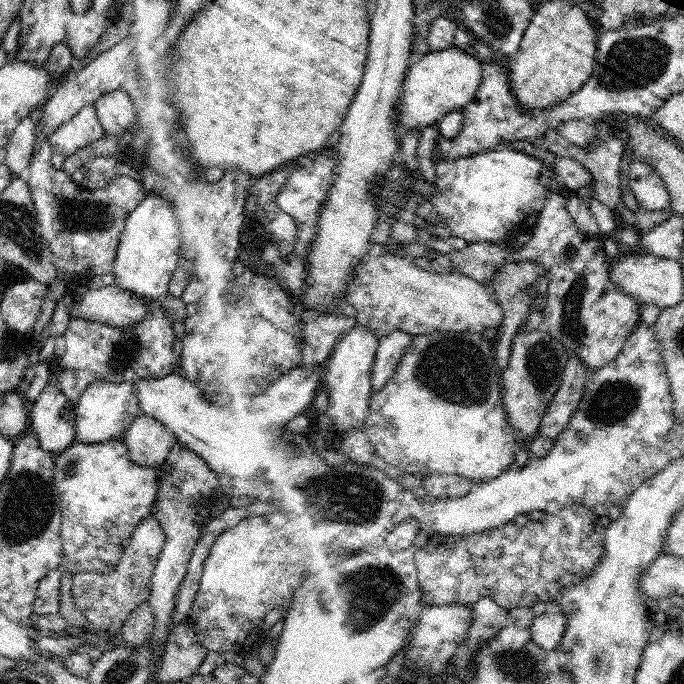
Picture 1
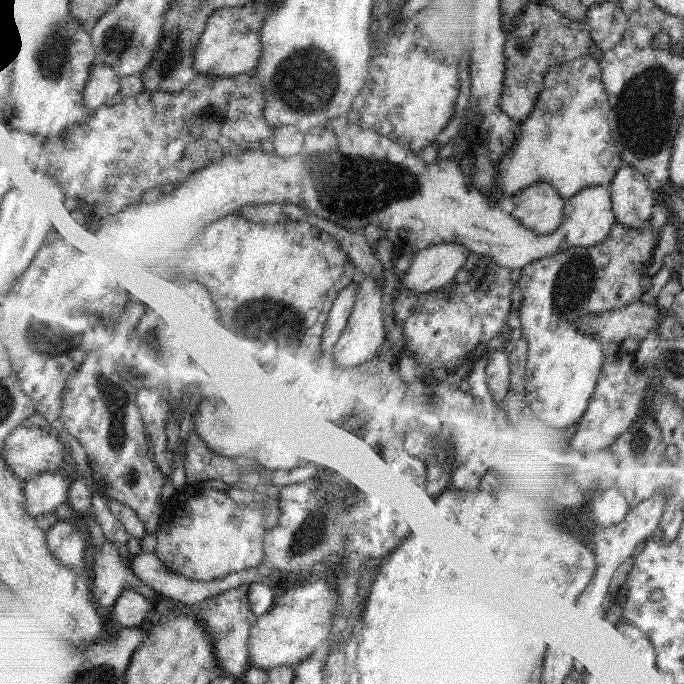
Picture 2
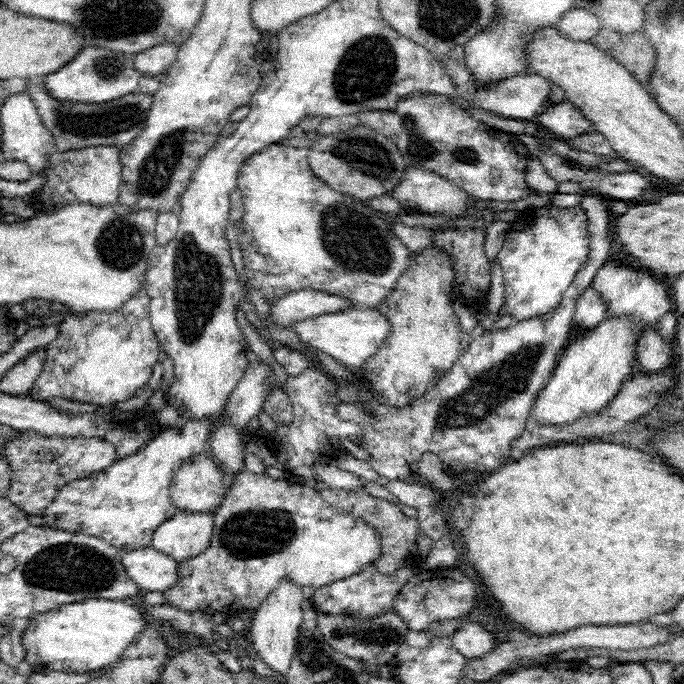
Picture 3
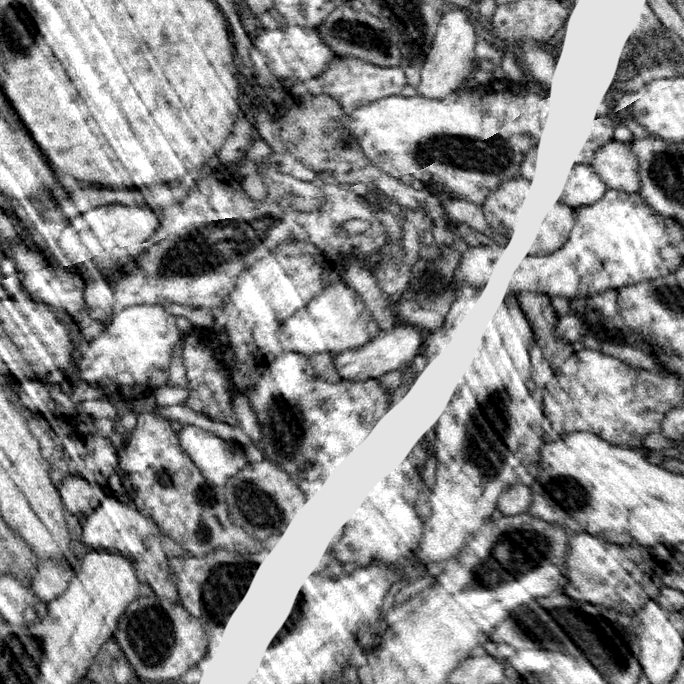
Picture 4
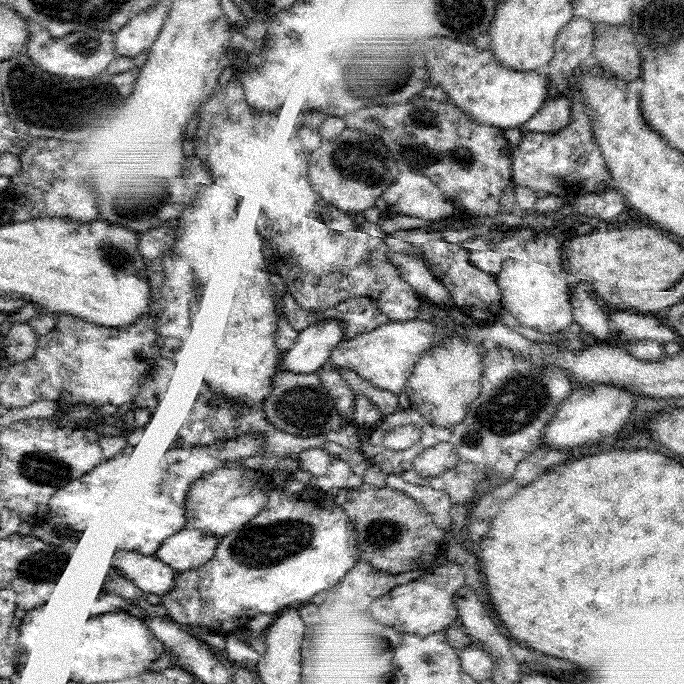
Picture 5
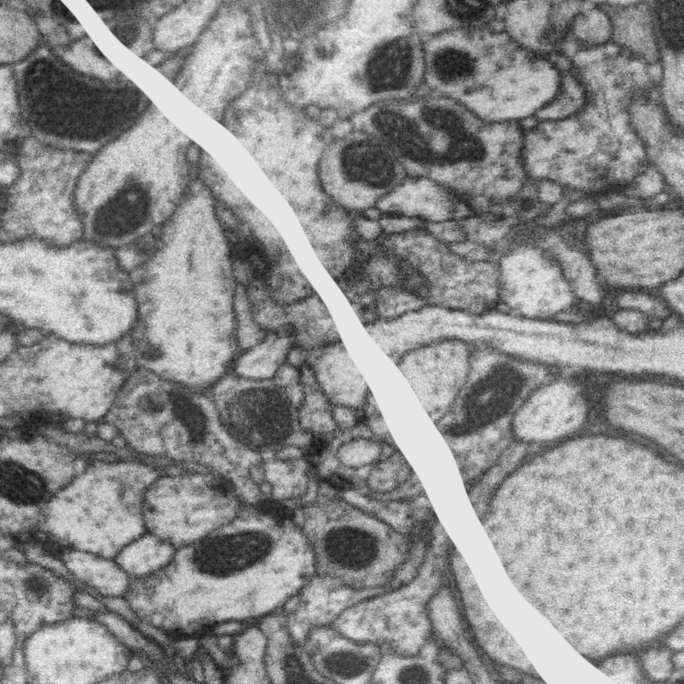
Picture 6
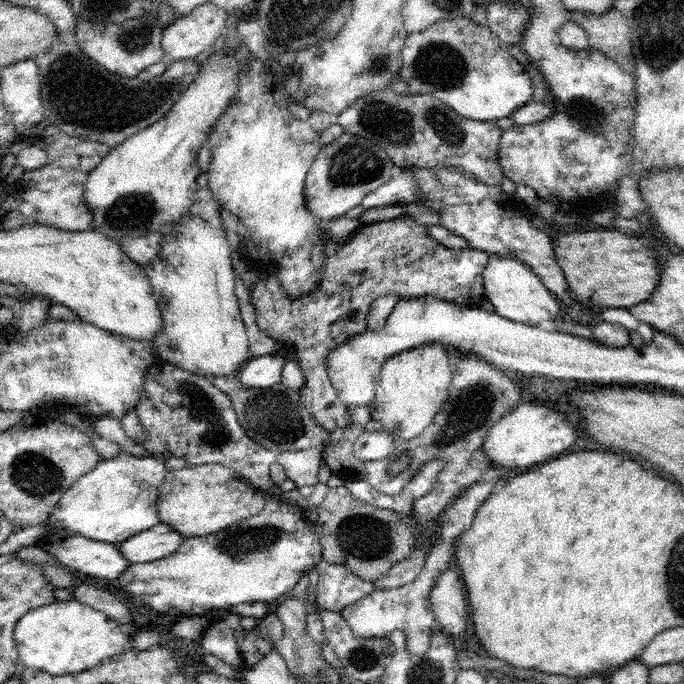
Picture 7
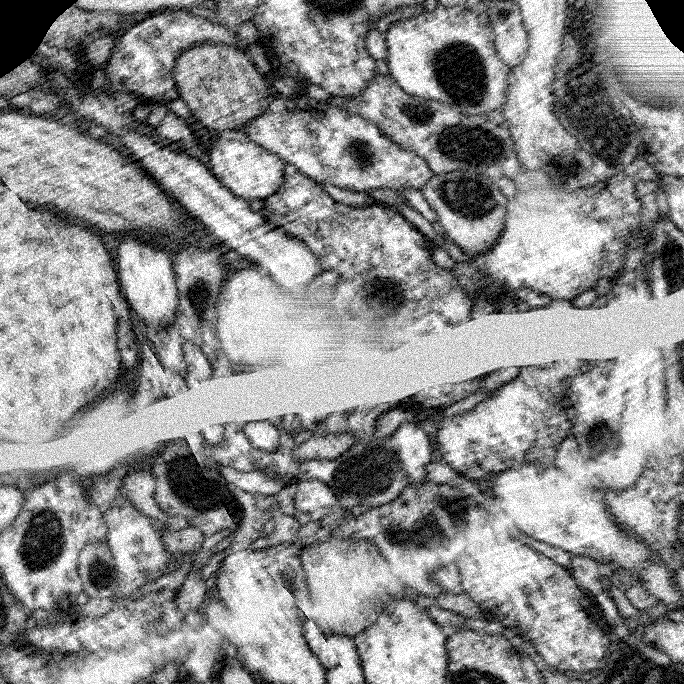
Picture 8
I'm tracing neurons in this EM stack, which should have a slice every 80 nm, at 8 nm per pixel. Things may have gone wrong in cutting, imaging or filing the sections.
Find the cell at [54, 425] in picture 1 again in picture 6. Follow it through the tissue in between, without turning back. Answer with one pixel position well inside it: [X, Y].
[105, 577]

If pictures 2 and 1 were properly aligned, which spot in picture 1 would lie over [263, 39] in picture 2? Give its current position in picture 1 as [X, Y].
[390, 642]

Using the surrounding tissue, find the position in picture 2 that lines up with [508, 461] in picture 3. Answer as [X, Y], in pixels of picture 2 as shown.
[400, 545]

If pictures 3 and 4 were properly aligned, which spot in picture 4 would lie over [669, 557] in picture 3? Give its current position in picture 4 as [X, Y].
[60, 39]

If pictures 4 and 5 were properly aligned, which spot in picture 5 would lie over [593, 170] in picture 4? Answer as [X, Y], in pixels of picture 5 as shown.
[181, 567]

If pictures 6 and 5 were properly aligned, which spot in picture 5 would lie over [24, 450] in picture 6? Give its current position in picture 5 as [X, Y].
[51, 440]

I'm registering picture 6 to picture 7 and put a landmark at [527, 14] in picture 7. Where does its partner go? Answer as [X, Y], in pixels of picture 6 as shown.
[546, 10]

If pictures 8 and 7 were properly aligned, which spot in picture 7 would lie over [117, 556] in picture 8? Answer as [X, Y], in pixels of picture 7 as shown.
[365, 640]

